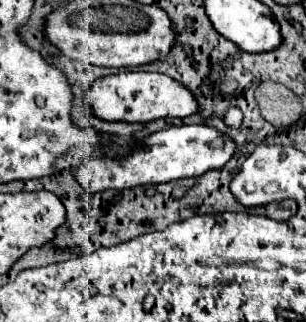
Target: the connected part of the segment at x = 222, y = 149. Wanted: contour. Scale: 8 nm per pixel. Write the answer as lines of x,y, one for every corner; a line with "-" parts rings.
183,125
169,127
147,137
143,145
135,149
133,155
125,159
91,157
77,169
79,183
89,191
97,193
103,189
129,189
147,183
167,183
185,177
199,177
207,171
221,169
229,159
237,155
237,145
227,133
217,131
209,125

